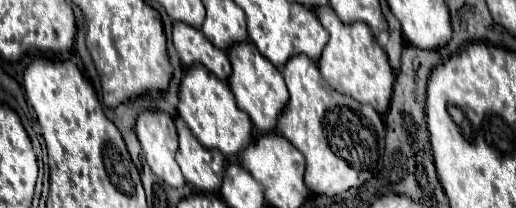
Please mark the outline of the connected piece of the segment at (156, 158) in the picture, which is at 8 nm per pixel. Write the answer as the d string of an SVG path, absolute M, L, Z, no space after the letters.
M144 111L136 123L136 135L150 169L168 185L184 187L184 177L174 161L178 151L178 133L170 115L162 111Z

